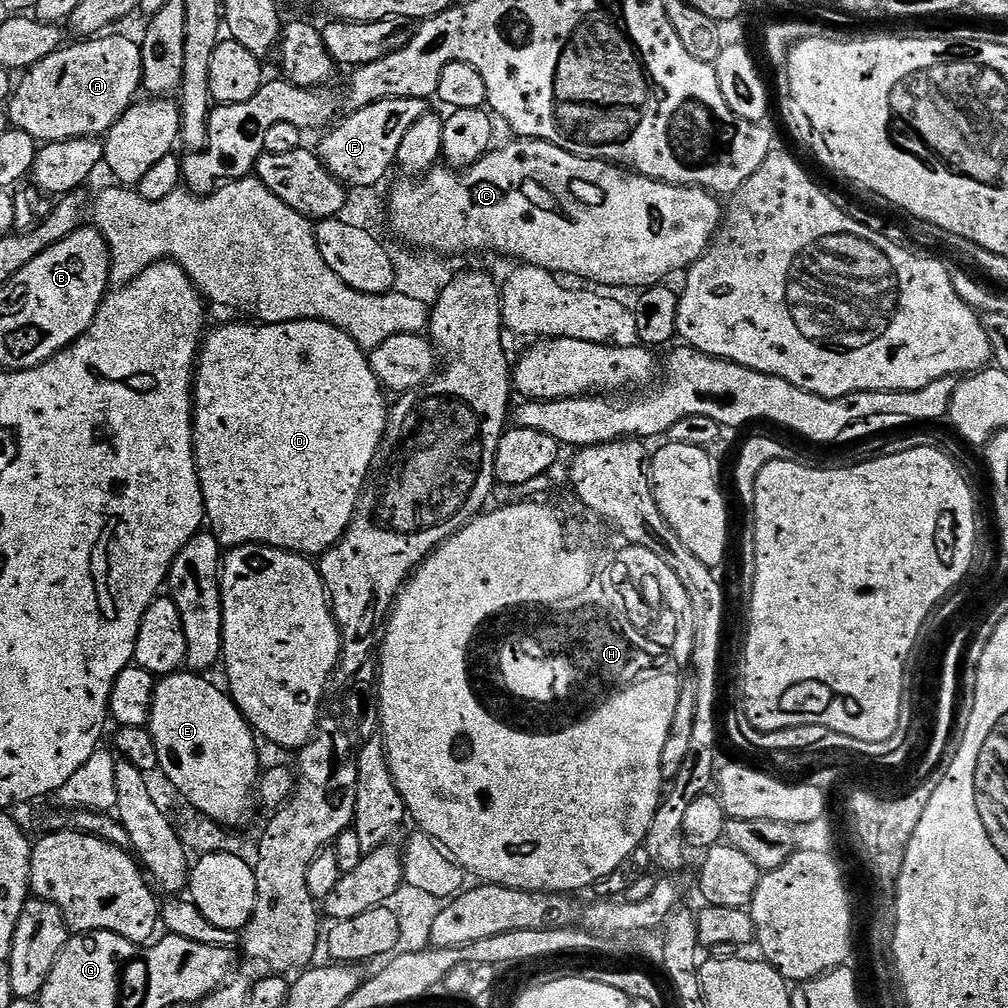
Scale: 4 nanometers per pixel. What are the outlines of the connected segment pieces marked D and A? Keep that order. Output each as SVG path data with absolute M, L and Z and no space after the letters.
M295 320L294 322L286 322L285 324L224 324L221 328L216 328L207 333L202 341L202 347L198 357L196 371L194 373L194 403L192 406L192 433L194 434L194 454L196 455L196 469L198 470L198 482L202 486L202 498L204 499L204 515L210 530L218 538L221 549L227 550L237 548L243 544L268 544L272 548L281 548L287 552L298 552L302 556L309 558L319 558L338 544L344 536L344 532L350 526L356 507L360 504L360 494L364 490L365 483L371 473L373 464L376 463L376 454L380 451L380 443L384 441L384 432L388 429L388 419L390 417L389 401L384 401L386 397L385 389L382 387L380 379L374 374L371 359L366 355L365 349L359 348L354 342L354 338L350 338L350 334L346 334L342 330L338 330L338 326L330 326L321 320Z
M101 34L95 38L84 38L80 44L62 46L50 58L42 58L15 85L6 105L11 127L18 132L25 132L38 142L53 144L63 140L73 140L83 136L103 137L126 114L126 110L137 99L144 83L142 54L139 43L128 36Z

